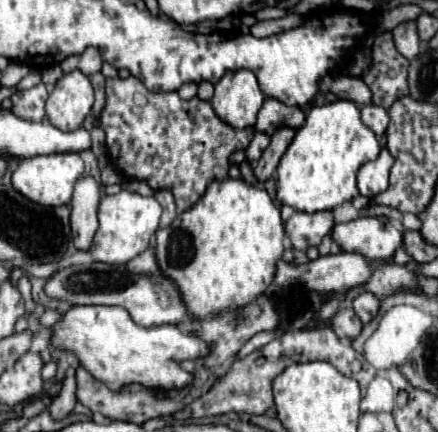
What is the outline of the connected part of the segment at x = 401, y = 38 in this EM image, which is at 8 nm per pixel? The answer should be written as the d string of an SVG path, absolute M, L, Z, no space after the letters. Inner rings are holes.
M406 21L400 27L396 27L392 31L394 35L394 43L396 49L406 57L406 59L414 59L420 53L420 37L418 37L418 29L414 21Z

